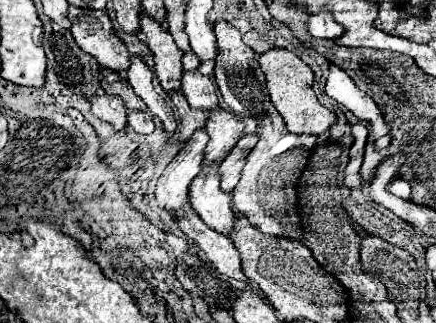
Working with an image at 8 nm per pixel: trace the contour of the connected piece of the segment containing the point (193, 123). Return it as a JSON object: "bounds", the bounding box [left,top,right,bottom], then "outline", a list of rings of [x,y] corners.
{"bounds":[170,93,206,143],"outline":[[[170,93],[170,97],[172,97],[172,103],[176,105],[178,115],[180,115],[178,141],[186,143],[196,129],[204,129],[206,127],[206,113],[190,109],[190,105],[188,105],[186,97],[182,97],[182,93]]]}

